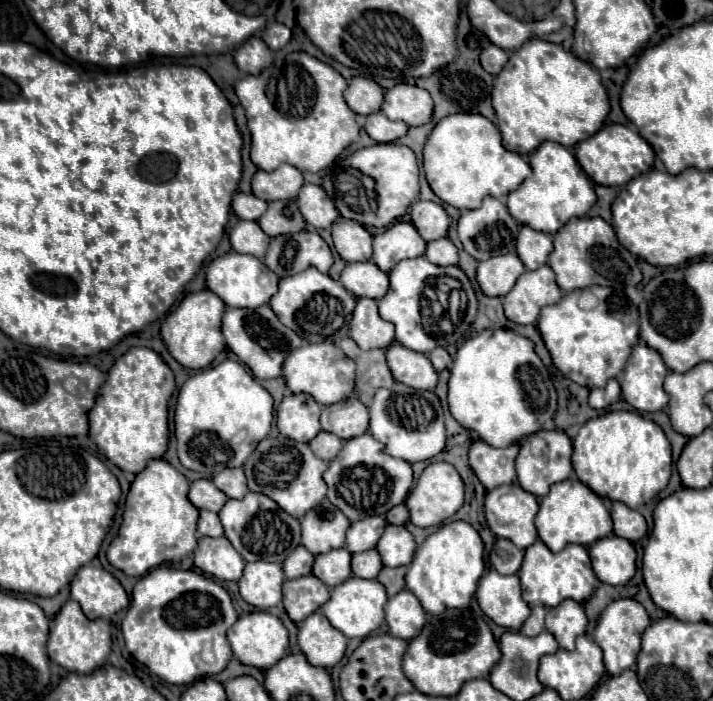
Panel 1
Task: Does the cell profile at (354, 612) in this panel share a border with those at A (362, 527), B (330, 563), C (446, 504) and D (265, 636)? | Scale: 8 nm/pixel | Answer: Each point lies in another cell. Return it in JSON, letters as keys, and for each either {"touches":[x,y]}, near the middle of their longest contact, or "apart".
{"A":"apart","B":{"touches":[341,583]},"C":"apart","D":"apart"}

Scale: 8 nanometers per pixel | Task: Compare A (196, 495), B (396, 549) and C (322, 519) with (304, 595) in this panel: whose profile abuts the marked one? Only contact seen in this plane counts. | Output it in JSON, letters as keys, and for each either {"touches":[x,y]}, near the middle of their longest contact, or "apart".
{"A":"apart","B":"apart","C":"apart"}

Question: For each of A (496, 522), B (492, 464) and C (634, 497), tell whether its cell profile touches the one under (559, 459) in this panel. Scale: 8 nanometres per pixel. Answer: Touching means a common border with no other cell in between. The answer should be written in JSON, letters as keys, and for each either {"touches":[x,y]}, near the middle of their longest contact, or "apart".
{"A":{"touches":[527,491]},"B":{"touches":[514,463]},"C":{"touches":[571,456]}}

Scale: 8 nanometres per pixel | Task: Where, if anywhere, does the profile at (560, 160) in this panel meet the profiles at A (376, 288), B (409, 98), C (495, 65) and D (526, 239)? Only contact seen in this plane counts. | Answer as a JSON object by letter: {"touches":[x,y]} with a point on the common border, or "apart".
{"A":"apart","B":"apart","C":"apart","D":{"touches":[536,229]}}

